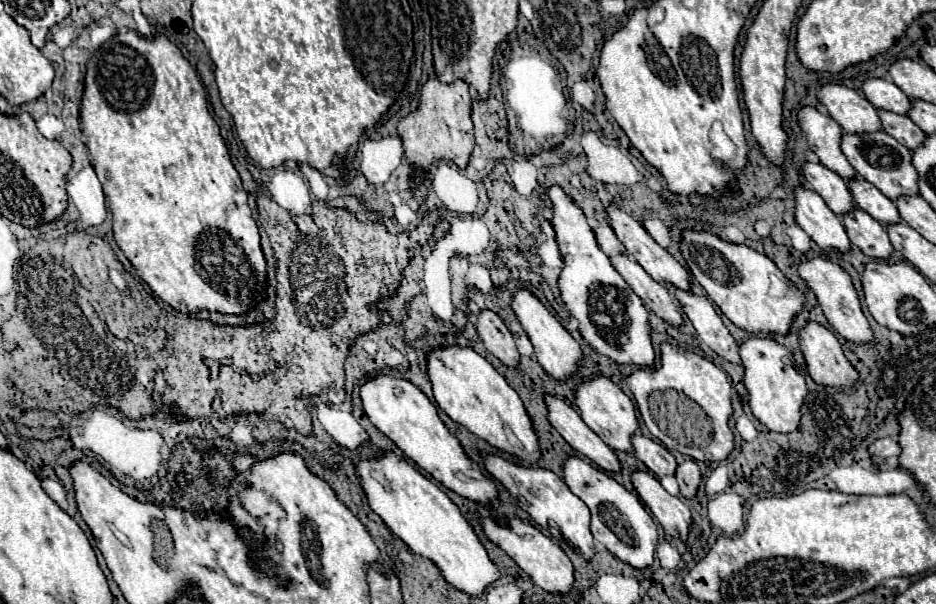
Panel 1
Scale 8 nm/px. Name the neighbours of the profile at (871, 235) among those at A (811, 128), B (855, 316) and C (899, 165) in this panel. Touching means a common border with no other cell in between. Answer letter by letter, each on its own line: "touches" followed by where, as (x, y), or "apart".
A: apart
B: apart
C: apart

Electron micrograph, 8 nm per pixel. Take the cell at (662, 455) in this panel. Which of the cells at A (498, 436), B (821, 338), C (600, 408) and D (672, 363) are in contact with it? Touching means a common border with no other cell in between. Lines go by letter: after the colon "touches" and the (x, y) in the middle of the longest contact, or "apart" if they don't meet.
A: apart
B: apart
C: touches (630, 440)
D: touches (664, 445)

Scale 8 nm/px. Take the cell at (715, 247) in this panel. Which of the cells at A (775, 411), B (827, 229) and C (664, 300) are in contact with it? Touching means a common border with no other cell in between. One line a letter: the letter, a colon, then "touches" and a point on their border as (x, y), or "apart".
A: touches (762, 333)
B: apart
C: apart

